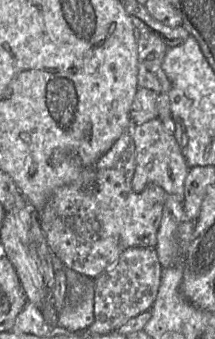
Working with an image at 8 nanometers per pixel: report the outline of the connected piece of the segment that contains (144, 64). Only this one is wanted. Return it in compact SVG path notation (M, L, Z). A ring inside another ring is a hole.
M140 32L138 36L138 87L166 94L170 90L170 81L162 64L168 47L160 38L149 32Z

